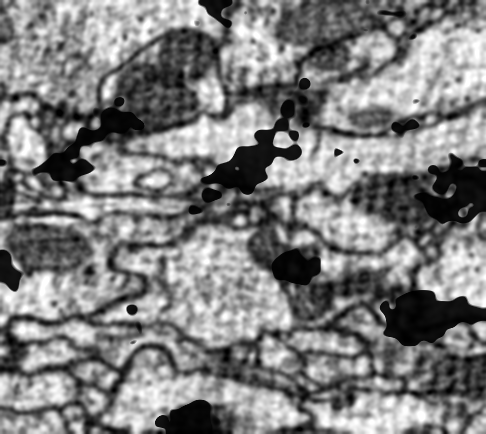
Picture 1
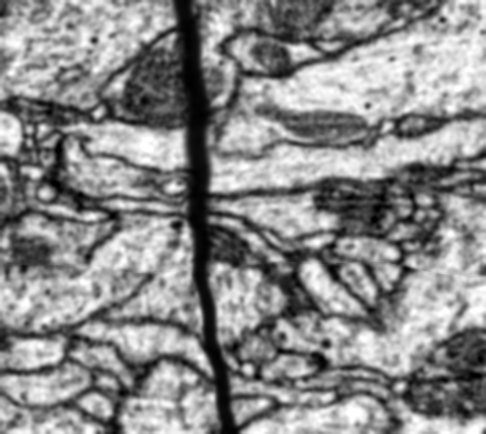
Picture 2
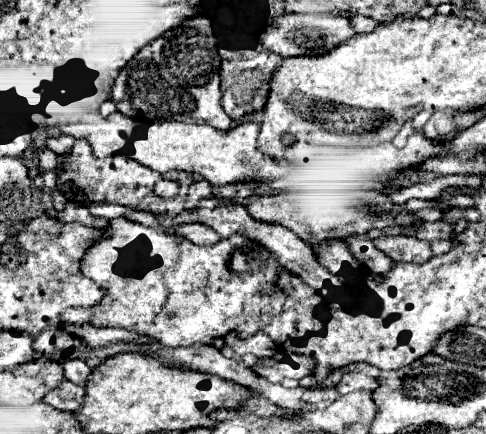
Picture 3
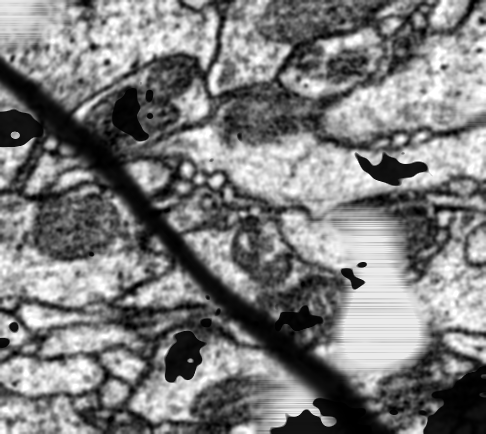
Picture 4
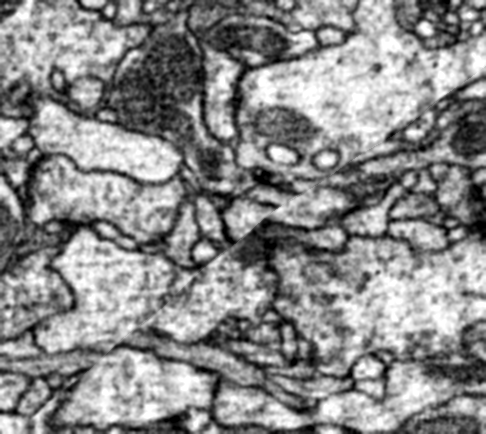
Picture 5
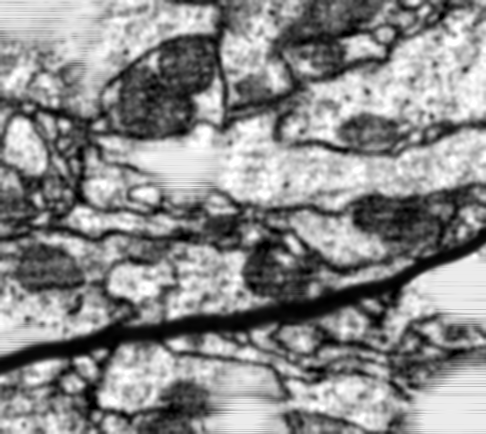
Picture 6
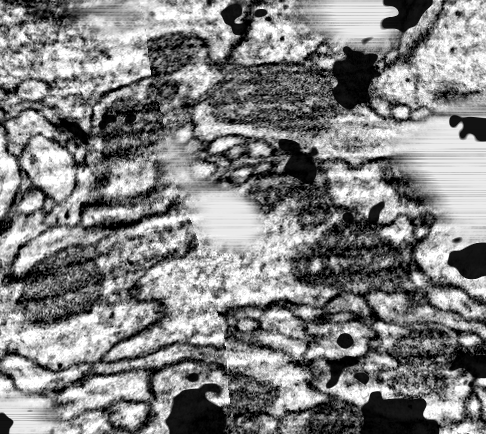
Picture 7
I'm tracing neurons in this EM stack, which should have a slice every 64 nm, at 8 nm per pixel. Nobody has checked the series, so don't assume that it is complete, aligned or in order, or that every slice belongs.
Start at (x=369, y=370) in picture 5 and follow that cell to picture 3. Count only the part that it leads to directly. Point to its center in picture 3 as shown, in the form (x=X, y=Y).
(x=349, y=382)

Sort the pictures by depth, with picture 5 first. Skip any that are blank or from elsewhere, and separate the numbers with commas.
5, 3, 2, 6, 1, 4, 7

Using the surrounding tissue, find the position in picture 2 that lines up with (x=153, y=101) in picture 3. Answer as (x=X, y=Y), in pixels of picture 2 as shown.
(x=163, y=99)

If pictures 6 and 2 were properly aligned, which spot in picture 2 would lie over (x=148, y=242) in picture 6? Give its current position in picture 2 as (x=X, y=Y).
(x=143, y=218)

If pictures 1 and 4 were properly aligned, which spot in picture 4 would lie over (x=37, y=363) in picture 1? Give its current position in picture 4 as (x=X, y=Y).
(x=51, y=349)

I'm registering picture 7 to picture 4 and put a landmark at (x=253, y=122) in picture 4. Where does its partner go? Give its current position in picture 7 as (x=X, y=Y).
(x=276, y=94)

